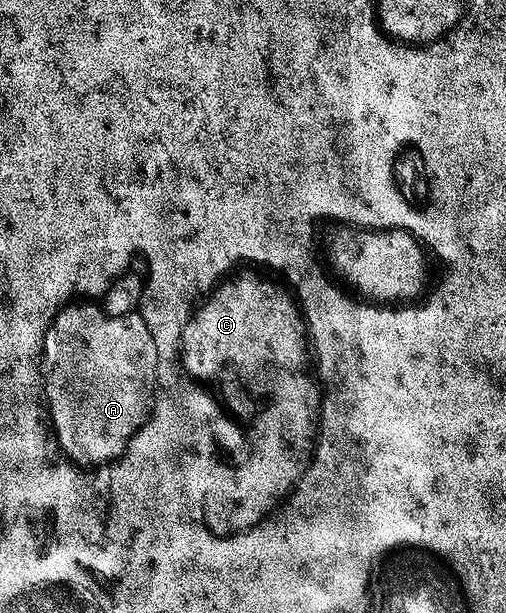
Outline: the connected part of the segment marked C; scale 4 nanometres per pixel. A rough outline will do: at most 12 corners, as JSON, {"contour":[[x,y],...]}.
{"contour":[[228,276],[159,346],[203,397],[197,500],[232,537],[313,452],[296,302]]}

